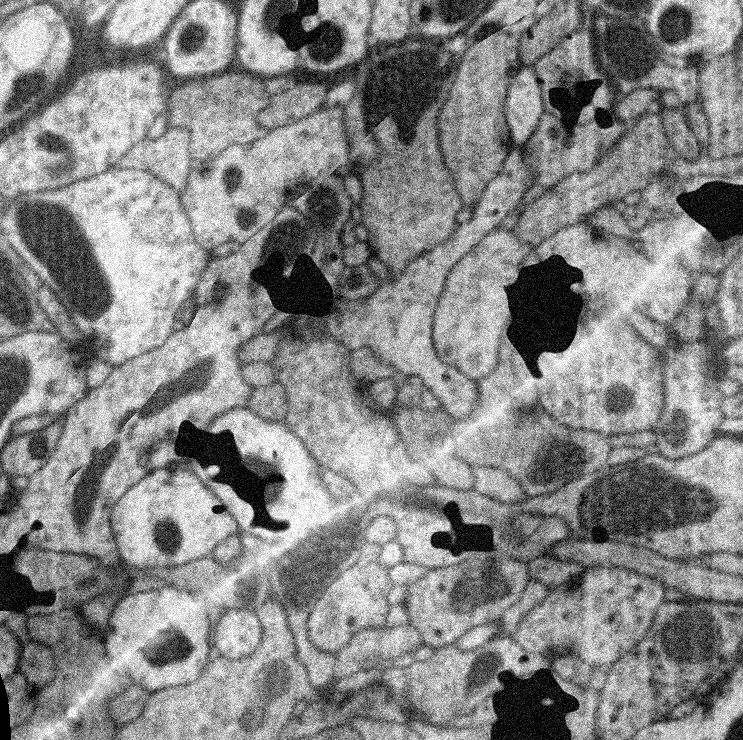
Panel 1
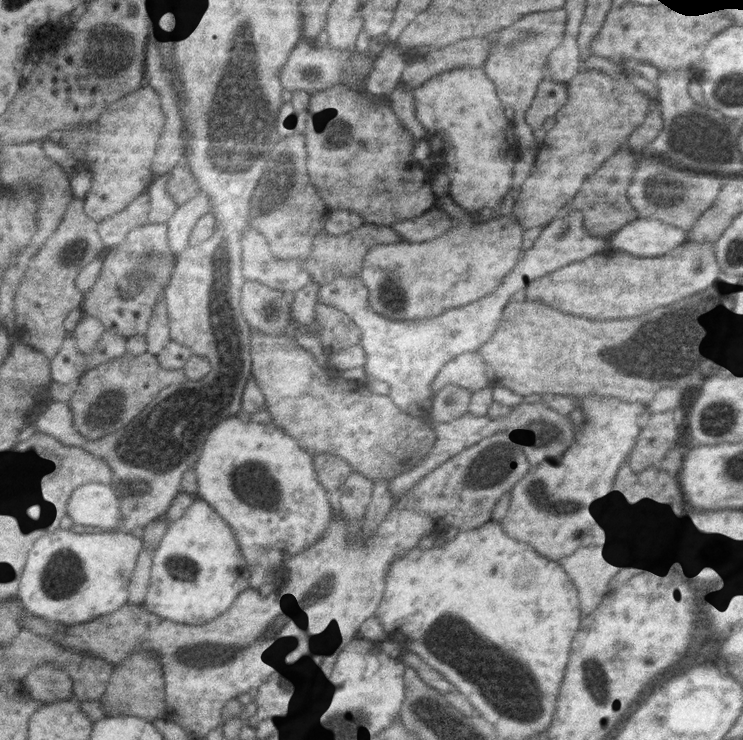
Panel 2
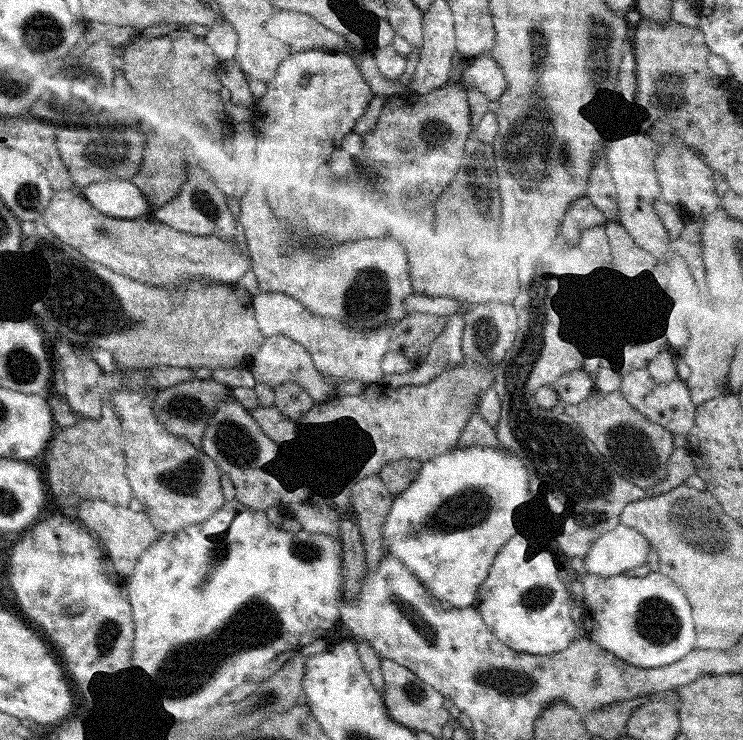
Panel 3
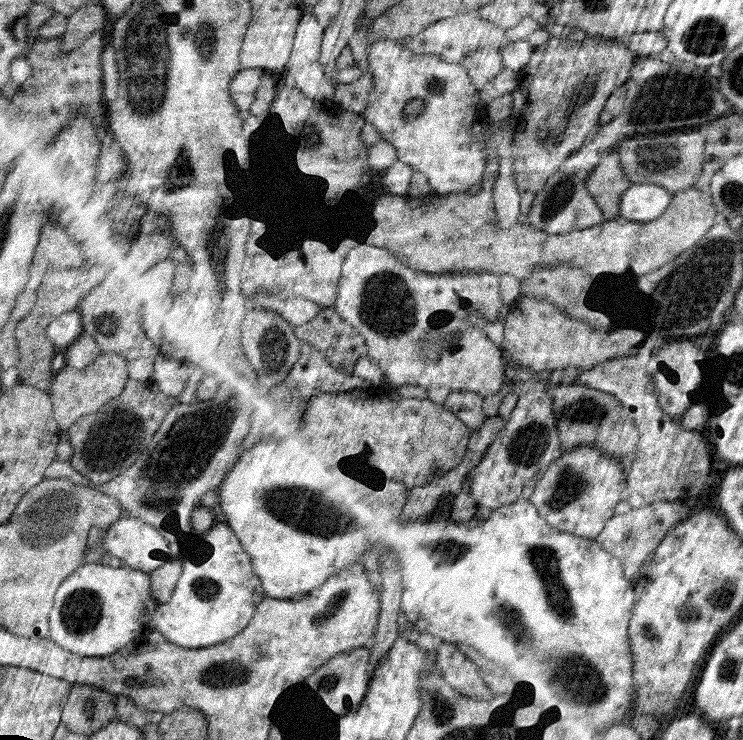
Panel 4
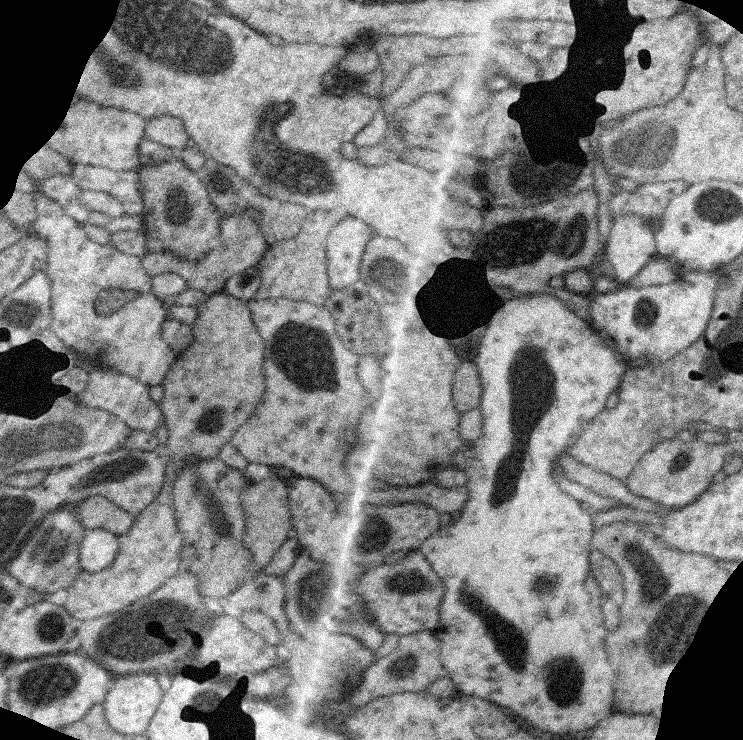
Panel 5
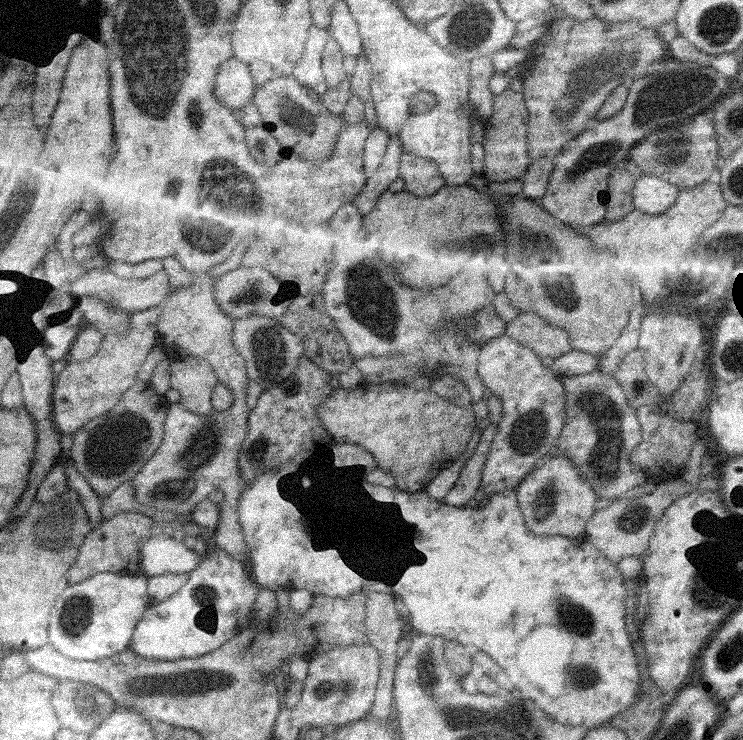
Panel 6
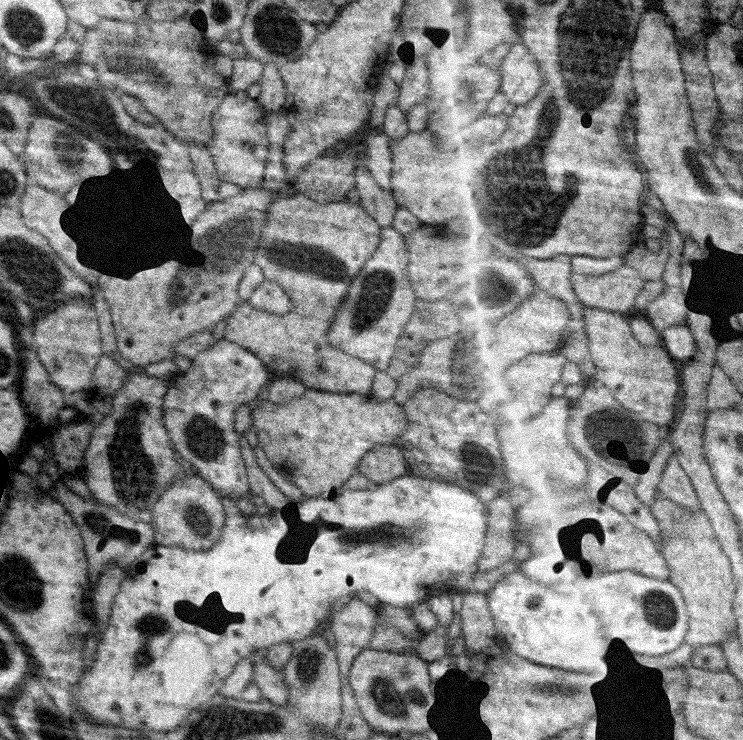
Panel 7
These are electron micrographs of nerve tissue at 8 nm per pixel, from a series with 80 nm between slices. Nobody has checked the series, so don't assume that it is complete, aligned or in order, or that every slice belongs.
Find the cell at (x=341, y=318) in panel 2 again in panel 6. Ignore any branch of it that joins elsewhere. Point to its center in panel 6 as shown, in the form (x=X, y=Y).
(x=305, y=316)

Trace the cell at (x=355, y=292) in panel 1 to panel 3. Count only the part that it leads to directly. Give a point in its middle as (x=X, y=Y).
(x=290, y=400)

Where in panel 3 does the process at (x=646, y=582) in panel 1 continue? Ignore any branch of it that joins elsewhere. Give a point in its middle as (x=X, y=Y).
(x=631, y=156)

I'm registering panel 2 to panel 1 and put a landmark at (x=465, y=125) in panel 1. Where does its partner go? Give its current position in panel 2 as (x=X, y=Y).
(x=614, y=295)

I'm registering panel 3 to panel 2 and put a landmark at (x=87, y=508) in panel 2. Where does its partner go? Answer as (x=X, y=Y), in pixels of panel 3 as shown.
(x=638, y=552)

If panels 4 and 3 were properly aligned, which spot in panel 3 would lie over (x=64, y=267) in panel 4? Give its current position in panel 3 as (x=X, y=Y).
(x=664, y=273)

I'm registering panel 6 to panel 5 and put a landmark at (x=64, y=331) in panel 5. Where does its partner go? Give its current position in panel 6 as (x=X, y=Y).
(x=463, y=74)

